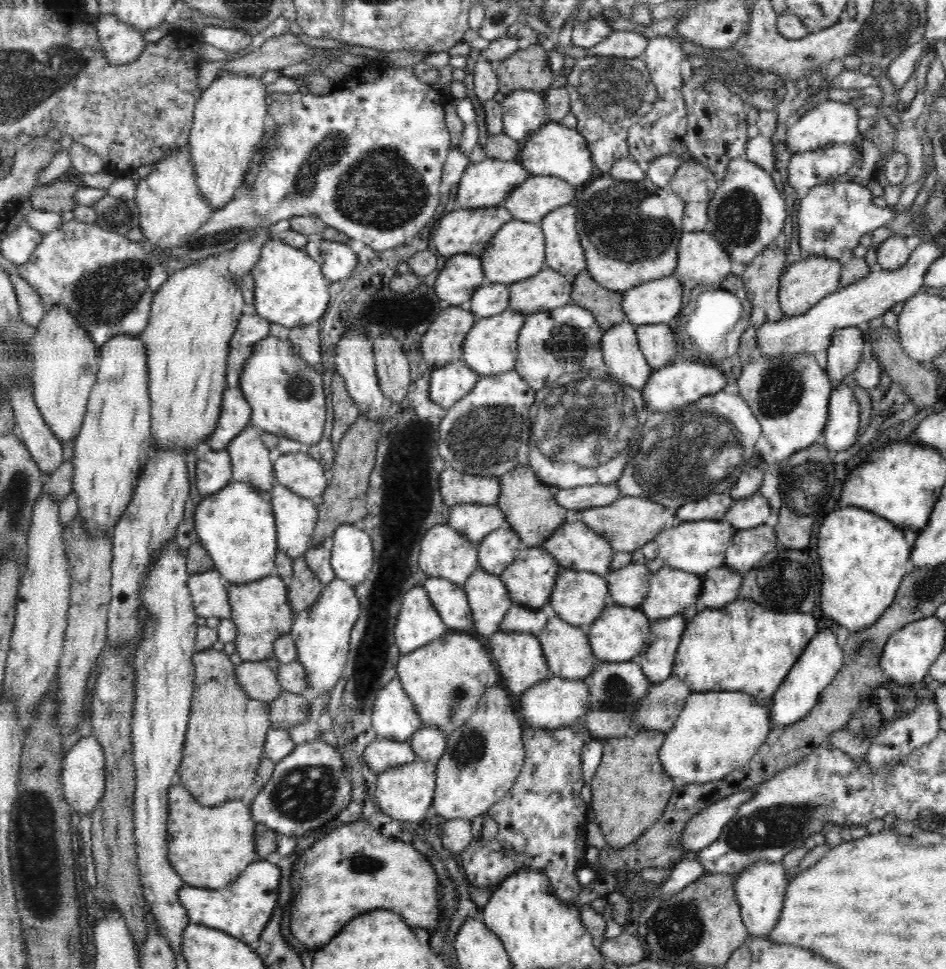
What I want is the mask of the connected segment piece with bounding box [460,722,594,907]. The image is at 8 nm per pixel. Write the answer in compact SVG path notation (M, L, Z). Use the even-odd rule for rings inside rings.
M576 722L554 730L525 728L522 738L525 757L520 774L506 796L486 813L486 816L494 819L499 826L496 839L490 842L479 841L467 847L460 854L462 870L470 885L491 890L502 885L513 872L525 869L544 870L556 898L560 898L560 902L566 906L576 907L579 905L578 894L582 892L577 873L588 866L585 855L589 848L586 843L586 825L590 817L586 814L586 806L579 797L580 790L586 783L582 752L594 736L585 727L585 723Z

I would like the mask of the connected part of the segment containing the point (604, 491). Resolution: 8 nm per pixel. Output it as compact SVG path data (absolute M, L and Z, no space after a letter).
M586 485L576 488L555 489L556 503L566 510L583 510L609 506L619 500L619 488L615 485Z

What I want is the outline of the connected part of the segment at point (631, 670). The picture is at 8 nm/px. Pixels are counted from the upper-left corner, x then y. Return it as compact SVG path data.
M637 660L628 662L604 662L589 674L586 680L592 709L604 708L634 714L638 702L648 694L652 682L644 674Z

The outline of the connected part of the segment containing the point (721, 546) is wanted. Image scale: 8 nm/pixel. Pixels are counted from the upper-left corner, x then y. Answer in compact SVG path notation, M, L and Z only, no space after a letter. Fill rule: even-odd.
M724 519L684 520L677 521L672 528L658 534L655 540L658 543L659 556L665 561L665 566L701 576L708 570L725 564L727 546L731 545L736 531L737 529Z

